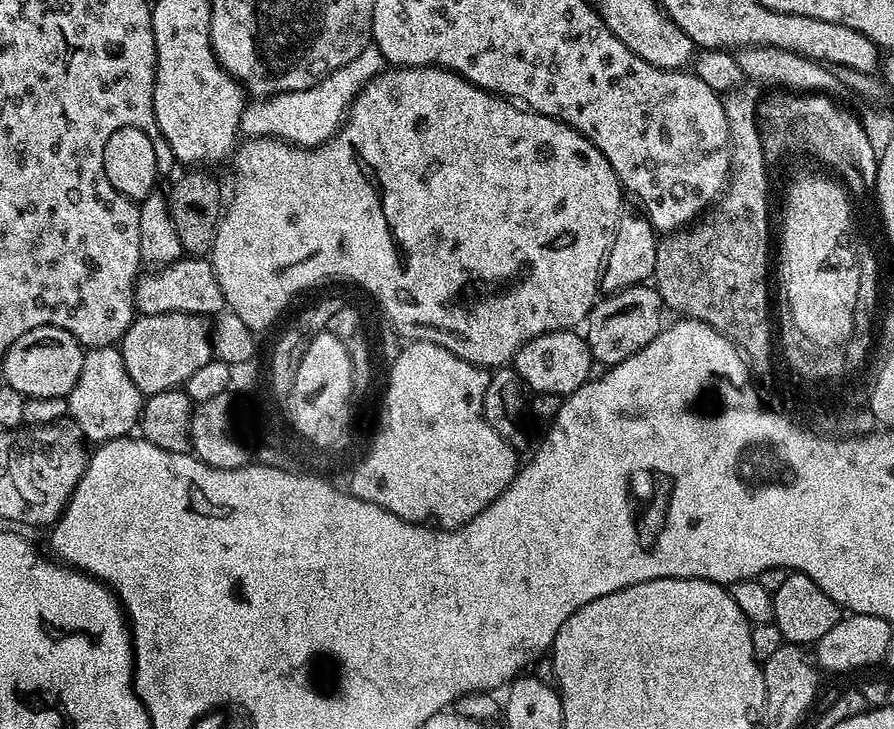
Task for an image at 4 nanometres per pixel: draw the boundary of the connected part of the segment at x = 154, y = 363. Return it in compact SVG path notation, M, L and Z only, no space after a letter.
M189 312L137 315L118 347L131 381L145 397L179 389L194 370L214 358L209 321Z

